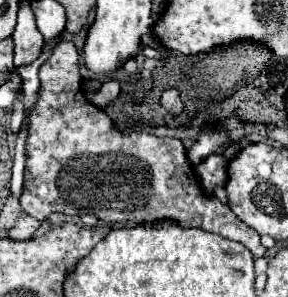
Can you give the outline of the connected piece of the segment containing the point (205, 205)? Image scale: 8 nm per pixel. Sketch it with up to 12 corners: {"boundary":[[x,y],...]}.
{"boundary":[[61,40],[39,68],[21,208],[171,218],[265,254],[181,140],[121,134]]}

